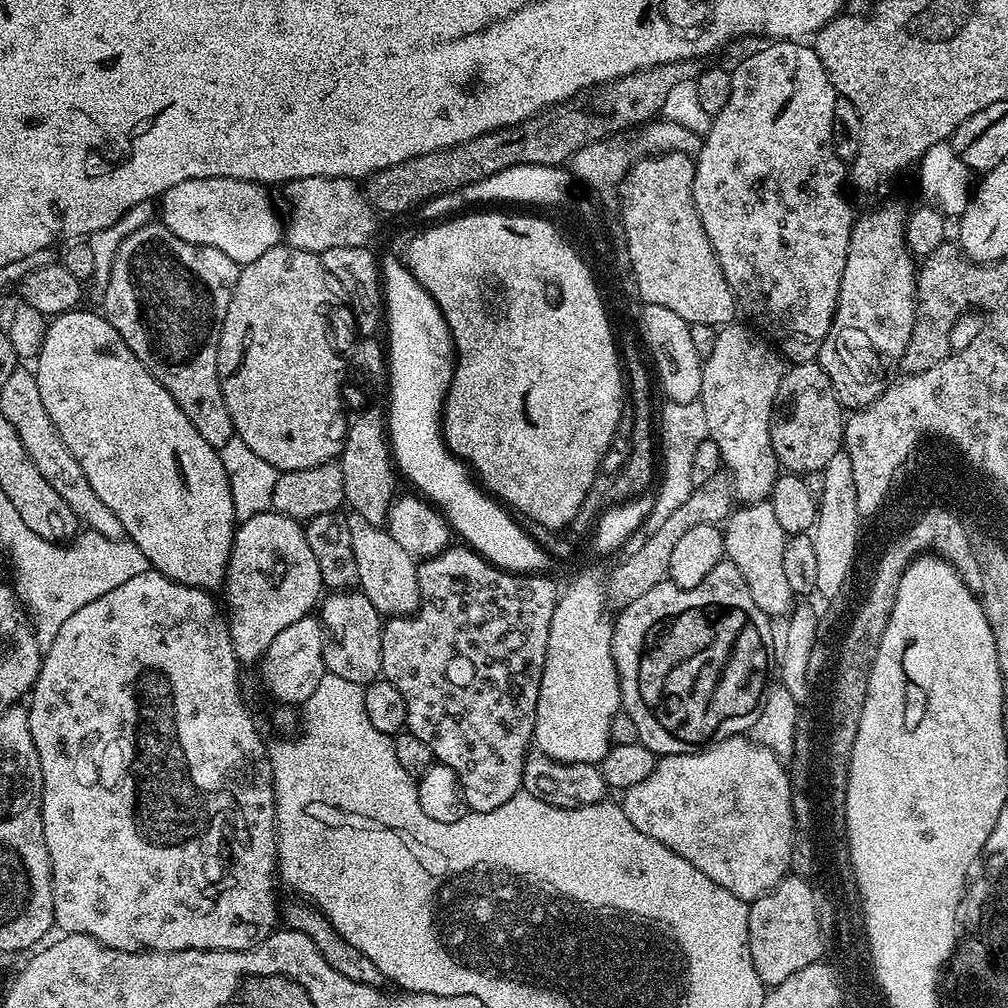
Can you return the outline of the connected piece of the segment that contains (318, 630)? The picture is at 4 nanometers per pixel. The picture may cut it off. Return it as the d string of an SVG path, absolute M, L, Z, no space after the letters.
M309 614L302 617L294 626L286 626L274 642L266 650L266 654L259 661L260 676L264 679L264 684L268 687L268 692L274 699L280 700L284 706L302 706L310 694L314 694L314 689L318 687L318 682L322 682L325 674L324 666L324 641L326 633L323 624L315 615Z

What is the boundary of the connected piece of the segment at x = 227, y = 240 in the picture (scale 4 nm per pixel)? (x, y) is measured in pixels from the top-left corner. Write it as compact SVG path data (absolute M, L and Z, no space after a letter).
M225 176L190 178L168 185L158 200L158 216L182 242L214 246L214 250L222 250L226 258L243 266L281 243L282 220L272 213L268 192L265 185L255 180Z

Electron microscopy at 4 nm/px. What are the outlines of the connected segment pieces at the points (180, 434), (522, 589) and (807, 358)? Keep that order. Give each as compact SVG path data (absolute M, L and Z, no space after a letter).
M73 310L51 317L44 342L34 357L36 363L34 371L38 382L38 394L42 394L42 406L46 406L46 414L50 414L50 422L54 422L58 434L62 434L62 442L66 442L66 450L70 450L70 454L74 454L74 459L78 461L78 466L82 466L82 474L86 474L86 482L90 482L94 494L98 494L98 498L102 498L102 502L106 502L106 506L114 510L118 522L122 522L124 527L124 536L133 540L138 550L146 554L149 565L179 584L205 590L219 589L223 585L224 575L228 569L232 539L238 527L234 502L231 500L230 482L223 468L220 453L210 446L210 442L206 442L206 438L202 438L202 434L198 434L198 430L194 430L194 422L190 422L190 418L182 414L178 402L174 402L174 398L170 398L168 391L153 378L150 370L146 370L144 363L132 353L130 346L126 346L118 330L110 326L105 316L96 310L80 311Z
M449 546L437 556L421 559L416 565L418 570L418 590L420 591L420 608L411 616L393 616L384 620L382 630L382 662L380 671L383 679L389 680L402 693L406 701L407 731L414 733L426 746L430 746L433 757L439 763L450 766L460 777L460 791L464 794L465 805L473 812L489 812L498 810L502 802L510 802L514 794L521 791L523 782L523 764L530 753L533 743L534 722L536 721L536 707L538 706L538 690L542 670L546 662L546 646L550 638L550 618L554 618L558 587L548 574L521 574L505 572L503 568L495 566L477 554L473 548L467 546Z
M782 40L768 42L765 48L752 52L737 68L731 69L730 102L722 106L718 115L712 118L710 130L703 133L700 151L694 156L694 186L692 197L698 210L698 218L702 222L702 230L706 230L706 238L710 238L710 246L722 266L722 274L726 274L726 282L736 299L737 309L753 320L751 323L771 343L777 353L785 361L792 364L810 364L819 357L820 347L832 325L838 302L838 290L842 282L842 270L846 266L846 254L850 246L850 234L854 223L854 211L844 197L846 188L846 164L838 158L832 145L832 123L834 122L834 102L837 90L830 82L822 62L818 58L815 47L804 42Z

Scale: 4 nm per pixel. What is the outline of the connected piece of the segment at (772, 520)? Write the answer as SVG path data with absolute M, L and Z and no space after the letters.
M758 500L737 507L728 517L722 531L727 563L738 566L738 574L746 578L750 598L754 598L754 606L758 606L758 610L765 612L769 618L786 615L794 603L782 567L782 546L786 533L778 523L778 517L775 516L771 503L768 500Z

